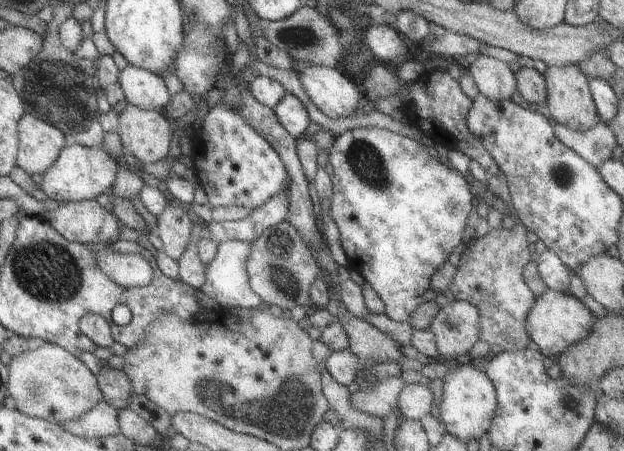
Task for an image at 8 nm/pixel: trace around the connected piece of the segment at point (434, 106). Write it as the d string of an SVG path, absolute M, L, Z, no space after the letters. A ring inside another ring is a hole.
M428 68L422 75L409 83L407 89L410 96L407 106L399 107L407 116L407 123L414 125L423 132L434 144L440 144L447 150L455 149L474 159L488 177L498 175L499 169L484 149L479 139L476 139L465 126L465 113L471 104L471 99L462 94L458 82L446 69L434 70Z

